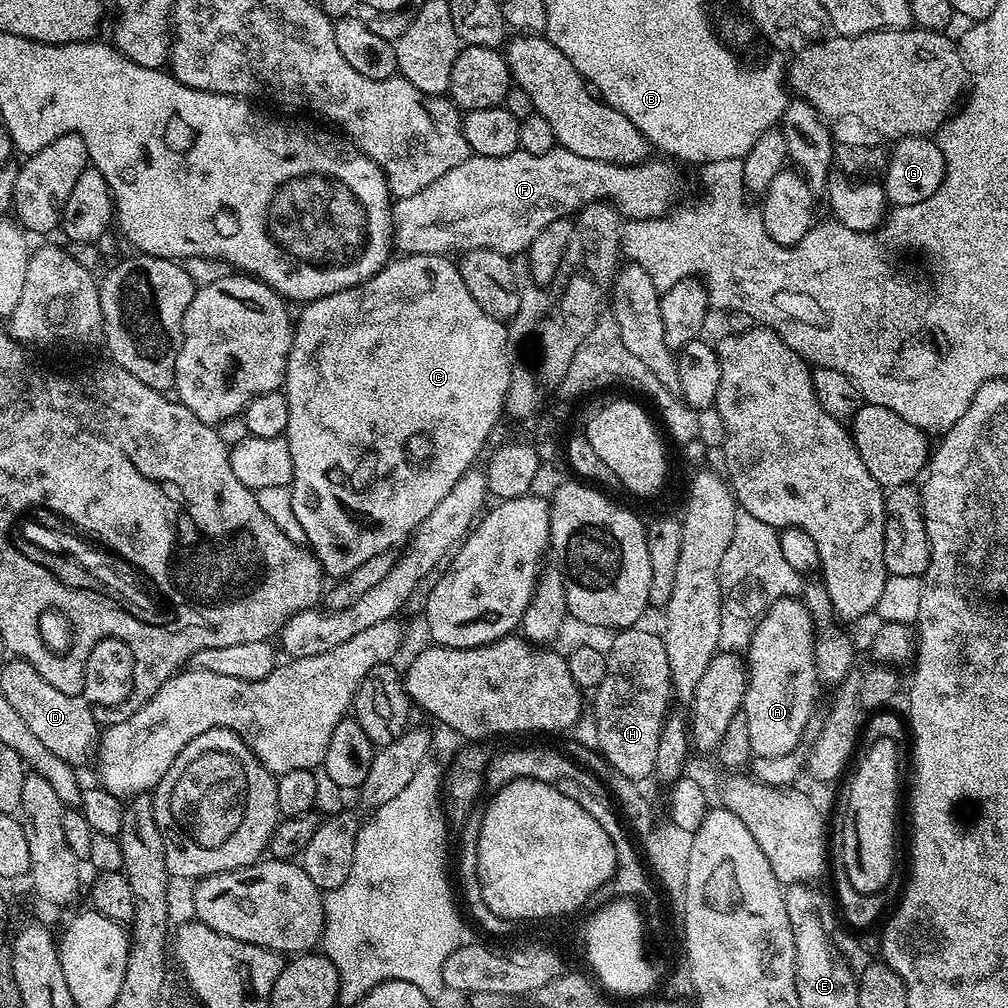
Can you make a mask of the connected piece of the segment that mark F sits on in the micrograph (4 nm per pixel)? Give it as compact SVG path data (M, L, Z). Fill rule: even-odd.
M559 146L550 149L544 154L530 154L529 152L521 152L519 150L506 154L502 158L490 158L489 156L469 155L466 162L462 162L458 166L454 166L454 170L450 170L446 174L442 174L442 178L438 178L434 182L430 182L430 186L426 186L422 190L418 190L418 194L410 194L409 196L399 197L395 201L392 210L392 222L394 225L394 244L401 253L415 254L418 252L435 252L448 250L444 248L460 248L459 250L471 250L474 248L485 248L486 250L494 250L509 258L515 257L515 252L523 253L529 246L530 242L543 228L548 228L550 222L555 220L563 220L571 217L573 214L585 208L588 204L597 202L607 202L616 207L621 217L628 220L654 220L657 216L668 215L670 209L677 203L676 195L680 192L680 176L676 173L676 168L671 159L660 158L664 160L655 160L649 158L641 160L639 164L616 164L613 160L599 160L598 158L584 158L582 154L576 154L566 148Z

